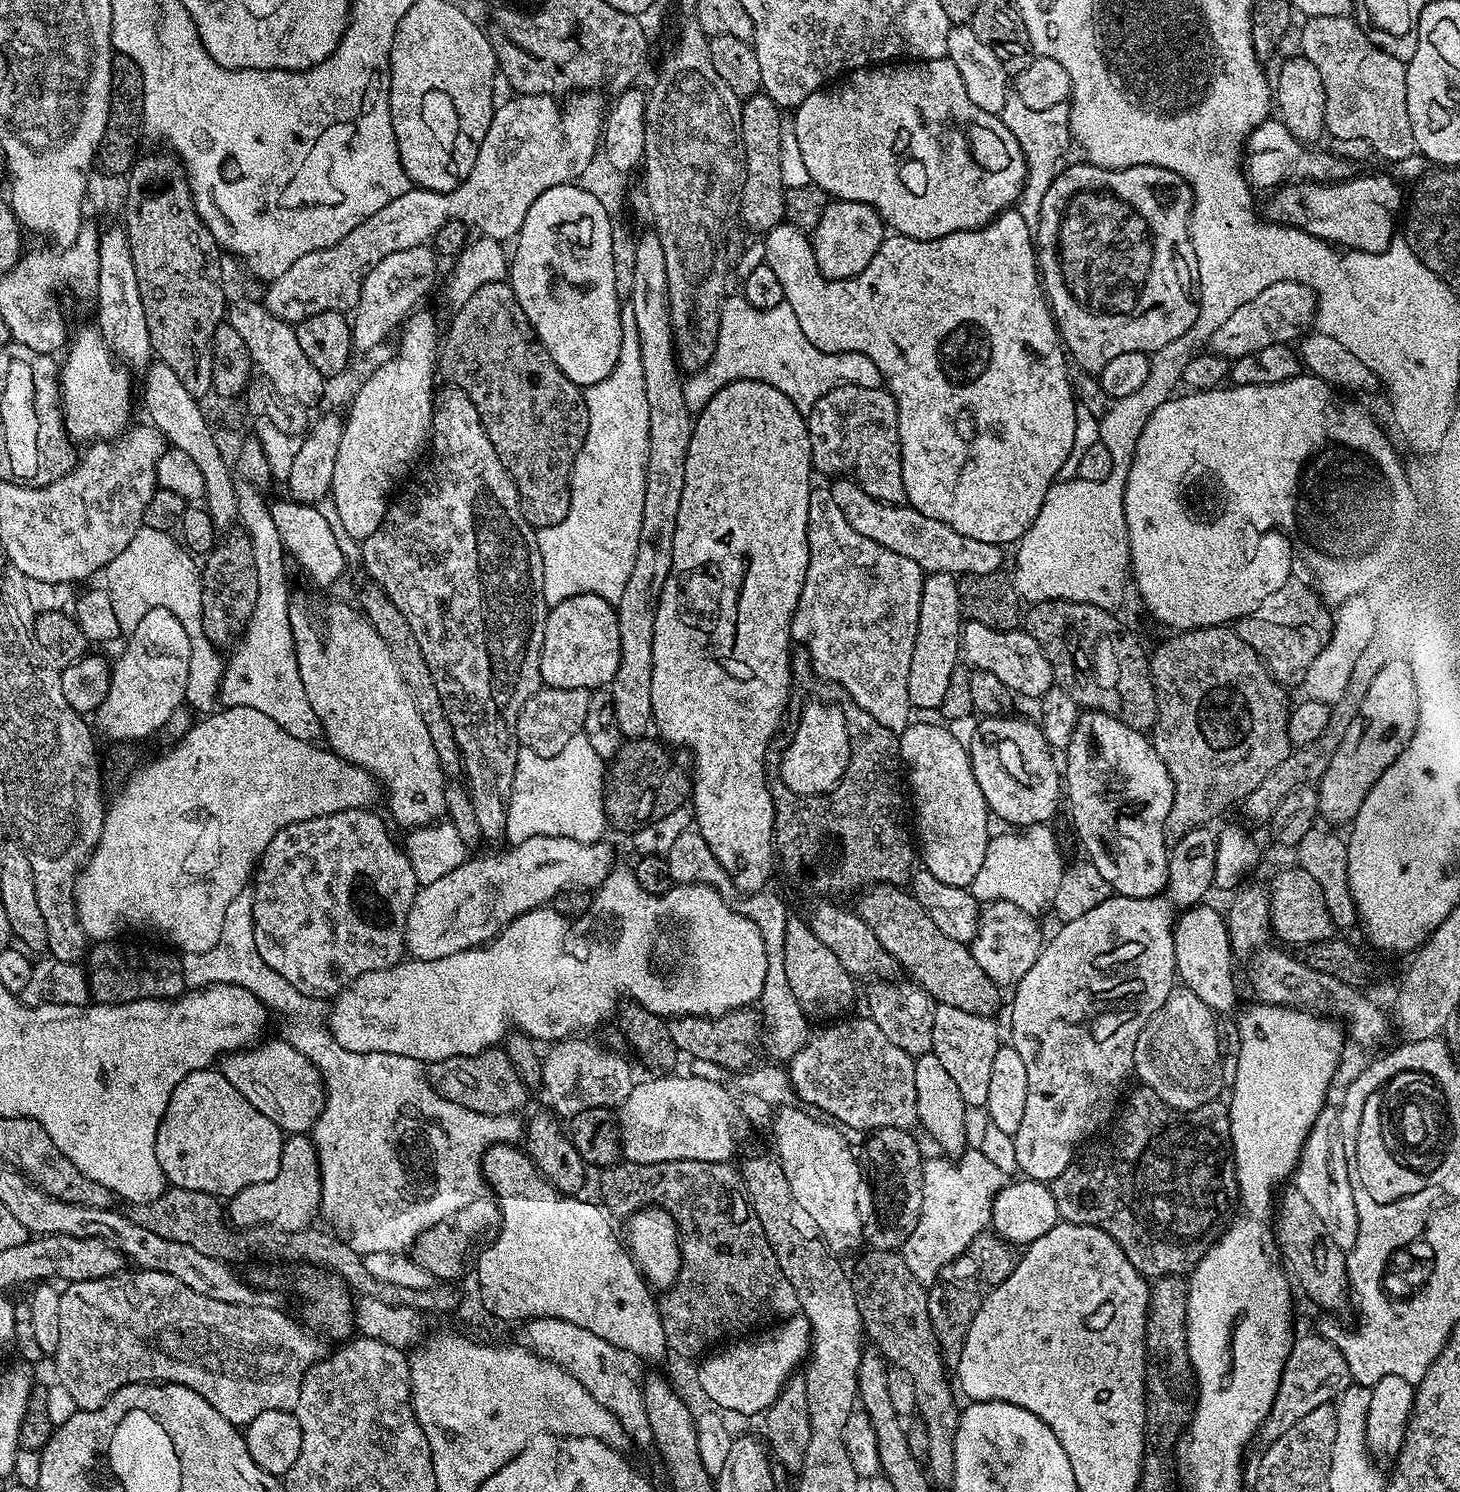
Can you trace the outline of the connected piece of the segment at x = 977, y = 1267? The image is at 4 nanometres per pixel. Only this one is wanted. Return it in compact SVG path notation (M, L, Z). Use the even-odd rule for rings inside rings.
M985 1230L970 1242L970 1246L959 1256L952 1260L936 1275L936 1281L927 1289L928 1309L930 1310L930 1326L934 1326L934 1334L940 1342L940 1352L944 1355L944 1363L948 1366L959 1365L960 1355L964 1349L964 1339L974 1322L974 1314L982 1306L982 1302L992 1291L1016 1269L1018 1252L1012 1244L996 1235L992 1230Z

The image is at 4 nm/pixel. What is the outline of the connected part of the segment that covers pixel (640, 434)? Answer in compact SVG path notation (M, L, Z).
M630 310L621 311L622 350L618 354L618 362L612 373L602 382L592 384L583 389L586 398L586 410L590 414L590 426L586 434L586 442L582 442L582 450L578 450L578 458L572 467L572 489L570 490L570 506L566 518L558 522L558 526L546 526L536 534L538 550L542 554L542 574L544 575L544 601L557 604L578 594L598 594L598 598L606 598L613 606L622 598L626 590L626 581L630 578L630 570L634 566L634 554L638 554L638 530L642 530L642 498L646 498L646 462L648 461L648 427L650 426L650 406L646 402L646 382L642 378L642 354L638 342L638 330L634 322L634 314Z

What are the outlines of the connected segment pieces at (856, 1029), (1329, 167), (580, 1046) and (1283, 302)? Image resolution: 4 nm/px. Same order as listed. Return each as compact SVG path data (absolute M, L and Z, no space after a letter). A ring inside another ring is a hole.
M871 1018L864 1020L841 1019L829 1023L820 1033L809 1035L807 1044L793 1056L786 1068L793 1093L800 1095L808 1104L813 1104L825 1117L831 1118L837 1125L848 1128L861 1128L864 1134L871 1134L878 1128L915 1129L919 1121L918 1093L915 1089L915 1064L906 1050L898 1050Z
M1269 118L1262 121L1245 139L1242 149L1242 171L1247 176L1249 185L1256 190L1275 190L1285 182L1330 184L1352 179L1354 169L1350 161L1316 147L1320 146L1313 146L1294 138L1294 134L1290 134L1288 127L1279 118Z
M584 1038L555 1041L549 1047L552 1049L542 1056L542 1091L548 1099L547 1107L560 1118L570 1118L591 1108L616 1110L629 1098L634 1085L632 1068L622 1057L580 1039Z
M1274 280L1266 290L1262 290L1250 298L1250 302L1242 302L1218 330L1206 341L1207 347L1215 355L1225 358L1239 358L1246 354L1254 354L1266 346L1275 344L1291 345L1301 339L1307 324L1313 323L1316 315L1316 295L1307 284L1299 280Z

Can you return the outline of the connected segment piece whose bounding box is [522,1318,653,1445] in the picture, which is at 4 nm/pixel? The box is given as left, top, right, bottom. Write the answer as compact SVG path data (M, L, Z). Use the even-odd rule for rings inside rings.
M556 1318L530 1320L523 1328L523 1347L574 1374L574 1378L578 1378L578 1382L582 1382L582 1386L586 1386L586 1390L590 1390L590 1394L594 1394L594 1398L598 1398L598 1402L602 1402L602 1406L606 1406L606 1410L618 1418L631 1439L633 1436L640 1444L653 1443L650 1418L646 1418L644 1389L641 1381L628 1373L624 1365L625 1357L619 1348L606 1342L606 1338L598 1338L598 1334L590 1334L590 1330L582 1330L582 1326L574 1326L574 1322L562 1322Z

